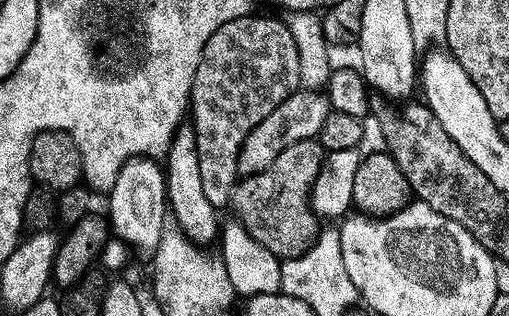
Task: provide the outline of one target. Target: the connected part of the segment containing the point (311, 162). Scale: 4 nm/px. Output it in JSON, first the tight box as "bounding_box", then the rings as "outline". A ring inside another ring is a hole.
{"bounding_box":[230,138,326,260],"outline":[[[307,138],[298,144],[290,144],[270,168],[257,174],[241,177],[232,191],[230,210],[233,210],[235,221],[244,225],[246,232],[262,248],[274,252],[281,260],[297,258],[304,254],[316,240],[322,226],[318,216],[312,211],[312,185],[322,168],[326,151],[324,145],[316,138]]]}

